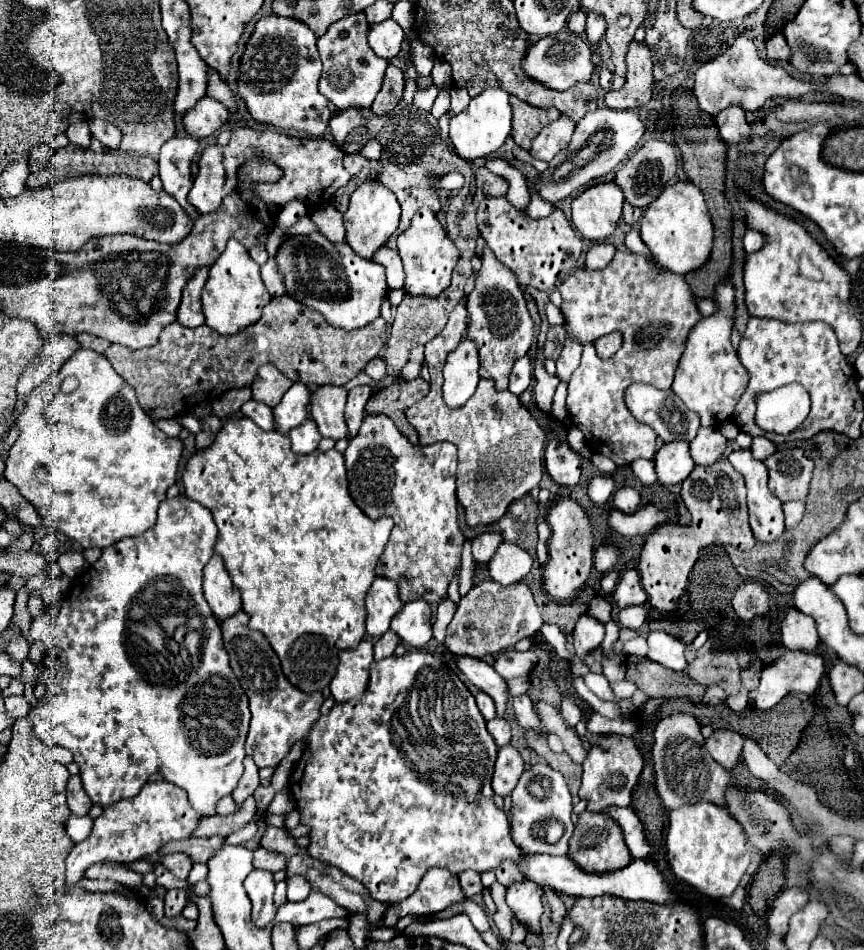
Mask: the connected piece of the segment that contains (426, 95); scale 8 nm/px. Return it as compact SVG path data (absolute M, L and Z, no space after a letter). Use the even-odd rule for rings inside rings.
M429 88L429 90L415 90L415 104L421 108L421 110L431 110L433 106L433 100L437 98L437 88Z

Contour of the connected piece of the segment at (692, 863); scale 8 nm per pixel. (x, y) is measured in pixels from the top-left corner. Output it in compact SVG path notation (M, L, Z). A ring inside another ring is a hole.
M697 802L671 810L667 858L671 872L679 880L697 888L705 896L723 898L731 896L739 886L739 880L749 866L749 848L741 824L737 824L737 820L729 816L727 808L717 804L713 806L709 802Z

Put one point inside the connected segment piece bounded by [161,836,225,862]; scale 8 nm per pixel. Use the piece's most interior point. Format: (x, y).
(199, 849)

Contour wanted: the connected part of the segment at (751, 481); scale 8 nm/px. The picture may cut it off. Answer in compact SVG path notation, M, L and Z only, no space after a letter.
M749 450L729 454L731 464L745 478L749 524L759 542L773 542L785 530L785 516L781 502L767 488L767 466L753 458Z

